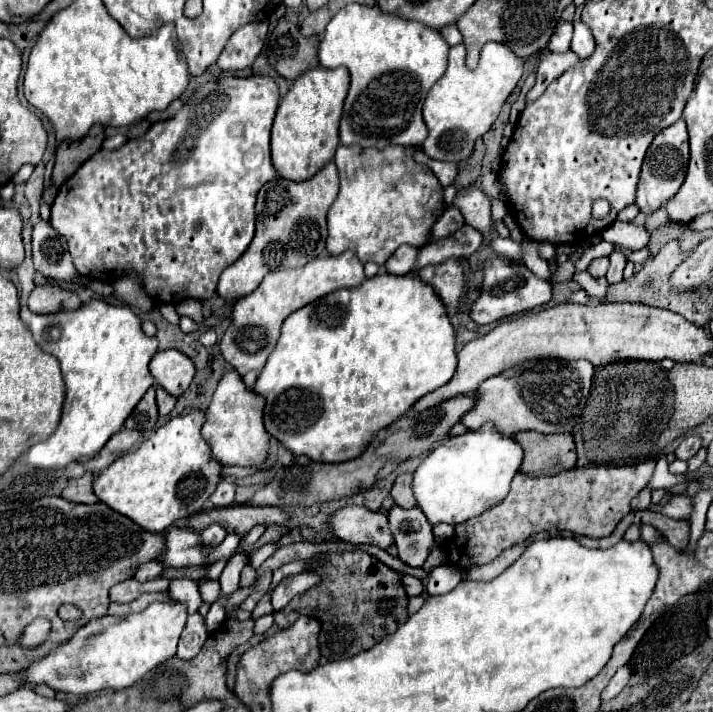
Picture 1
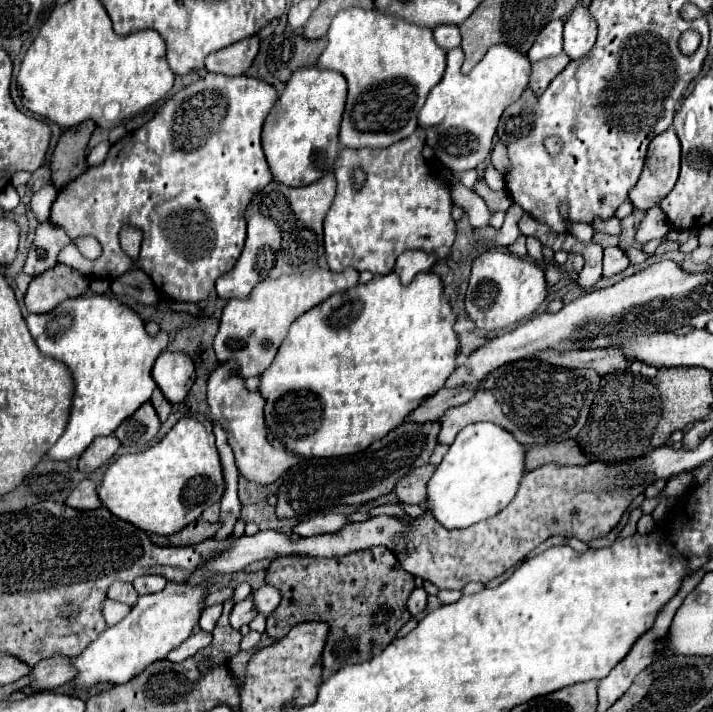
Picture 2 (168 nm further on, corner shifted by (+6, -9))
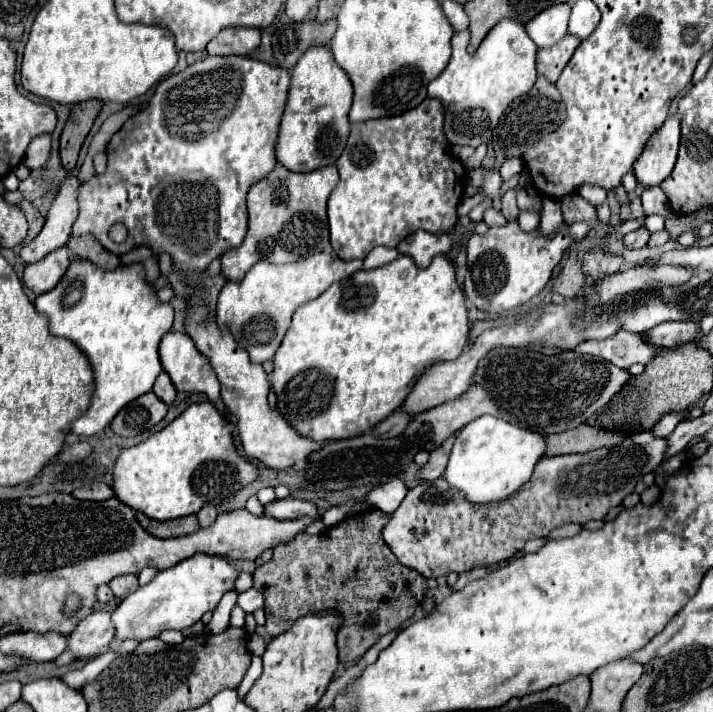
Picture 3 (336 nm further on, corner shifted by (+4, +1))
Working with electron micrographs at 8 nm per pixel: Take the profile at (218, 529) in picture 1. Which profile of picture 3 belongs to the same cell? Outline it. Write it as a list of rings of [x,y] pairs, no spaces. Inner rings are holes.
[[[169,332],[163,336],[161,364],[171,376],[179,392],[199,392],[215,402],[220,396],[220,383],[207,358],[195,348],[193,340],[181,332]]]

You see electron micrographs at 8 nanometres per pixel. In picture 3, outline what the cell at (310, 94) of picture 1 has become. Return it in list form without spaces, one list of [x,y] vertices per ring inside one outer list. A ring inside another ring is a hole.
[[[329,46],[309,48],[293,68],[287,108],[279,128],[277,160],[291,172],[311,172],[323,166],[331,166],[341,156],[351,122],[349,108],[353,98],[353,86],[343,68],[333,60]]]

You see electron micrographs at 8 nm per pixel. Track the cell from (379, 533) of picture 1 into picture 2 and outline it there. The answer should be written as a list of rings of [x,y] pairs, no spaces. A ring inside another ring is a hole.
[[[325,514],[325,516],[315,516],[311,520],[305,520],[293,528],[293,532],[301,538],[309,536],[321,536],[321,534],[337,534],[351,522],[343,514]]]

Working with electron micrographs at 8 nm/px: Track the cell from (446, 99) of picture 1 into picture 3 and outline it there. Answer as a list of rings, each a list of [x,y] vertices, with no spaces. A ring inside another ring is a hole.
[[[503,18],[485,36],[475,54],[467,54],[469,30],[455,32],[451,46],[453,54],[447,68],[427,86],[429,98],[437,98],[445,104],[445,136],[451,144],[477,148],[491,140],[491,132],[497,126],[505,108],[519,96],[527,94],[535,80],[535,54],[537,46],[527,36],[525,28],[513,18]]]

